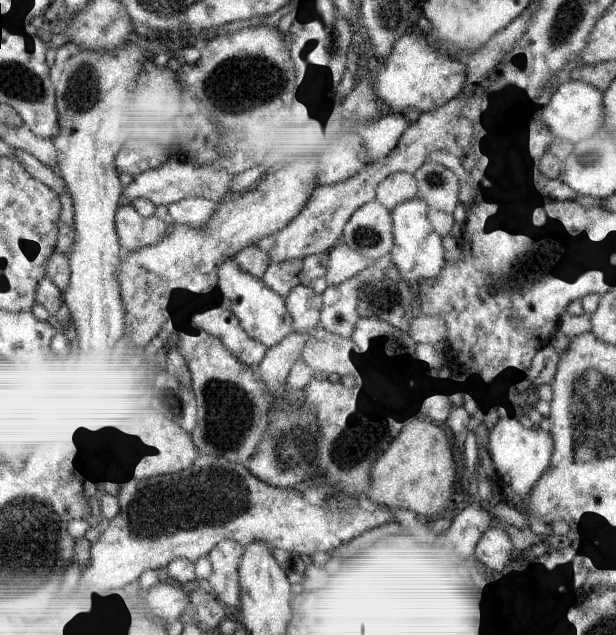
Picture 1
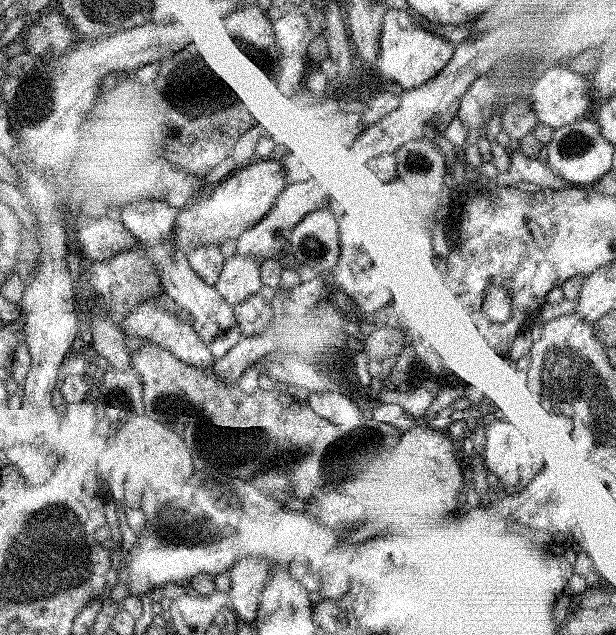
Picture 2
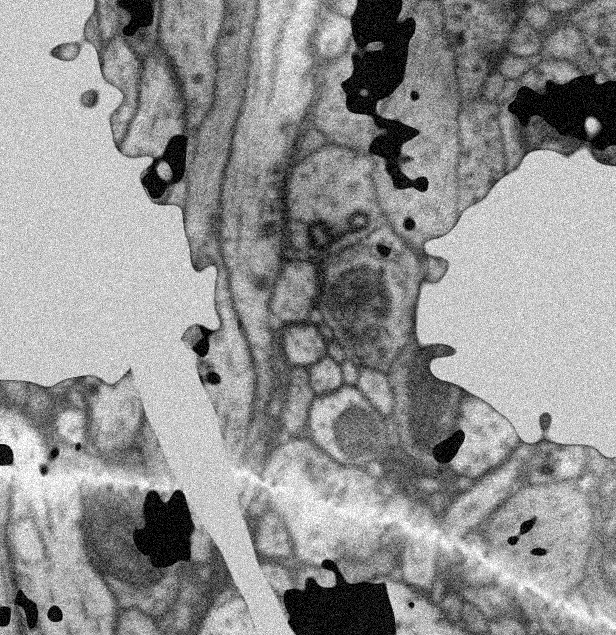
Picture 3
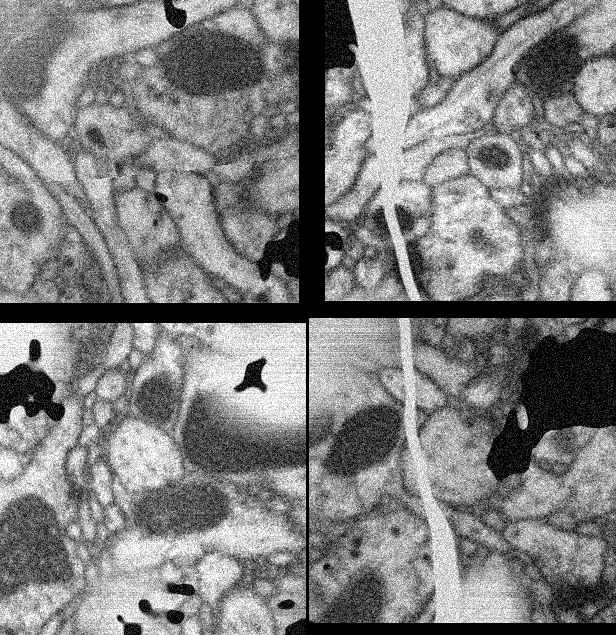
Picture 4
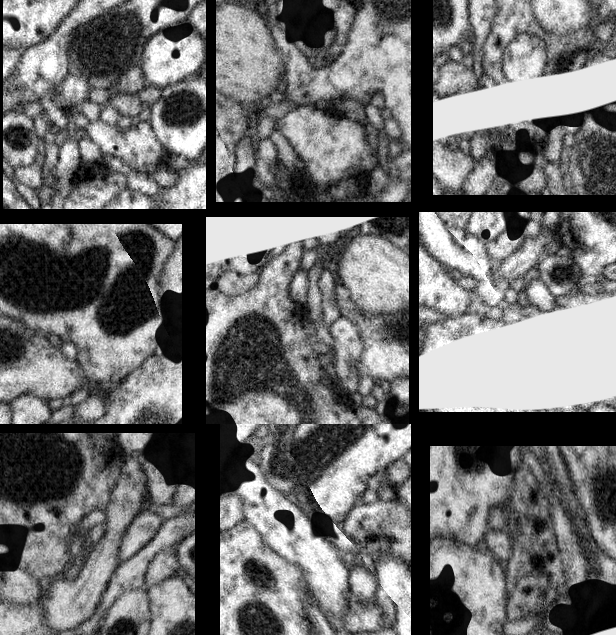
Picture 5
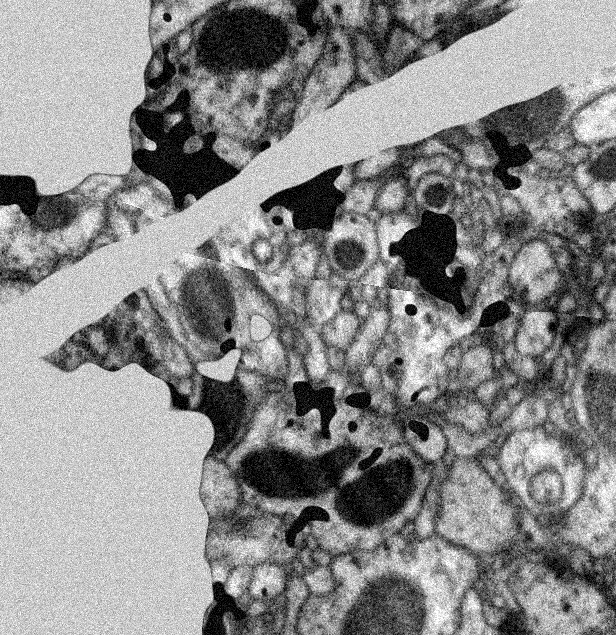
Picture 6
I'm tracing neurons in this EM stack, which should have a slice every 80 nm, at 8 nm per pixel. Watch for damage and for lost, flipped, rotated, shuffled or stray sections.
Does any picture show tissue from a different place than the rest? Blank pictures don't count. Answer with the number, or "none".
3

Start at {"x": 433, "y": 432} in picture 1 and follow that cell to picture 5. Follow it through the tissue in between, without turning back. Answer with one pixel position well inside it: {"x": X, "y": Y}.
{"x": 236, "y": 54}

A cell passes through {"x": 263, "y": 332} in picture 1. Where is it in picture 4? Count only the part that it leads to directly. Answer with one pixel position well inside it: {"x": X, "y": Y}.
{"x": 190, "y": 197}

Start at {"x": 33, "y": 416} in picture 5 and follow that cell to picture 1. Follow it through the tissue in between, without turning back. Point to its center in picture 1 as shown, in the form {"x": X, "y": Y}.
{"x": 226, "y": 558}

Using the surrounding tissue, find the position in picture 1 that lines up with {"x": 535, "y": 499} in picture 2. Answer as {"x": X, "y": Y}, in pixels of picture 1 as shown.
{"x": 537, "y": 493}

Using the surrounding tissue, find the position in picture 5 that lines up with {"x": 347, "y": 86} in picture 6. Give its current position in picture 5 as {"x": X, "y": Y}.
{"x": 145, "y": 509}

